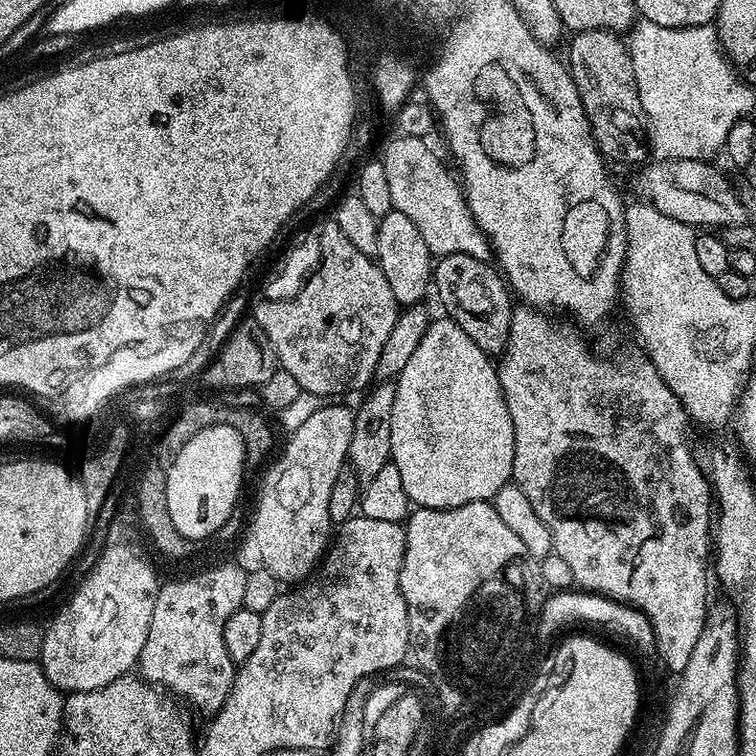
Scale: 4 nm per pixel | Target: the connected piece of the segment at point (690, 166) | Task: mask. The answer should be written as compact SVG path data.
M652 160L639 169L641 172L636 176L636 188L640 192L637 193L649 204L662 210L662 214L670 214L670 218L678 218L678 222L690 224L696 230L723 230L734 224L745 223L748 214L740 201L737 185L732 185L714 165L707 160Z

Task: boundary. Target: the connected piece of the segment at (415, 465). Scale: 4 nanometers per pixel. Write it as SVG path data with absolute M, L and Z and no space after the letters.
M441 318L433 319L428 325L426 334L422 334L422 342L418 342L414 354L410 354L410 362L406 362L406 370L402 370L394 380L396 393L394 394L394 418L390 426L390 450L392 458L390 463L398 466L398 474L404 483L409 501L416 508L453 508L454 506L466 506L466 502L478 502L479 500L491 501L492 497L502 490L512 480L512 467L514 466L514 422L510 422L510 410L504 401L504 391L500 385L500 374L493 357L487 356L466 335L466 330L458 326L452 320Z

